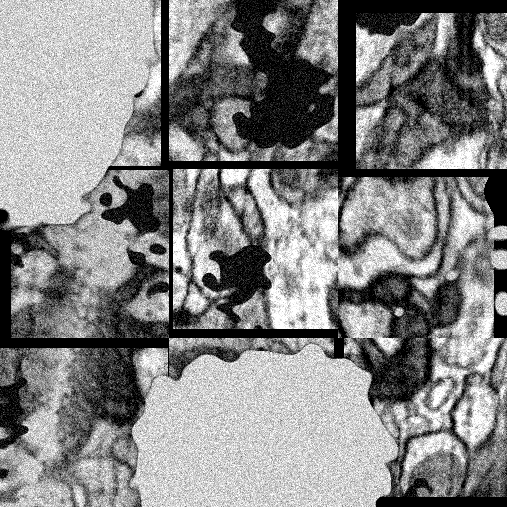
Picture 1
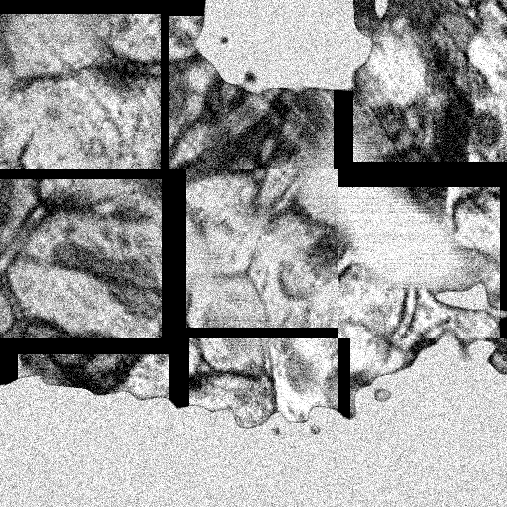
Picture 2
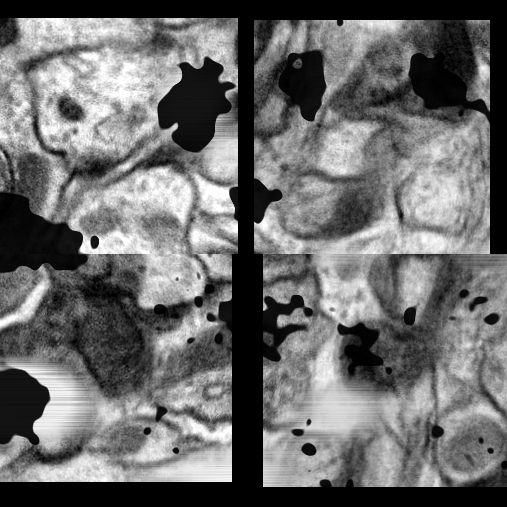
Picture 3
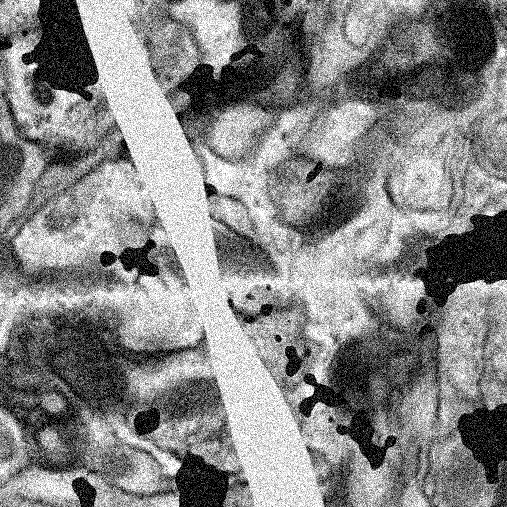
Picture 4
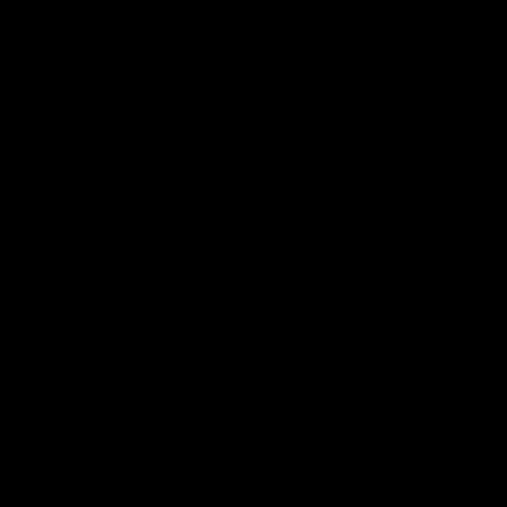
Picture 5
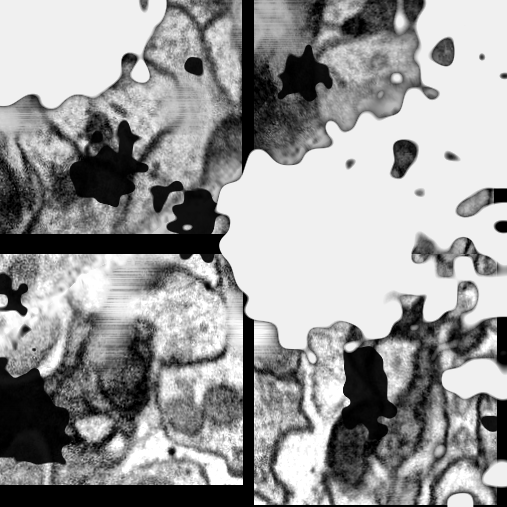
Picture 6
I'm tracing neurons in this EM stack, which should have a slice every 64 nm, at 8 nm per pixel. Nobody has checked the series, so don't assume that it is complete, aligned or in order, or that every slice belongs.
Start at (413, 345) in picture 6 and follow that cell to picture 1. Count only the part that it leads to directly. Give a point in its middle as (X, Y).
(366, 328)

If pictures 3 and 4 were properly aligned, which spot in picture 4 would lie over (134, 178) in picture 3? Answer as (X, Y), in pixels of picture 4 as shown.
(104, 172)

